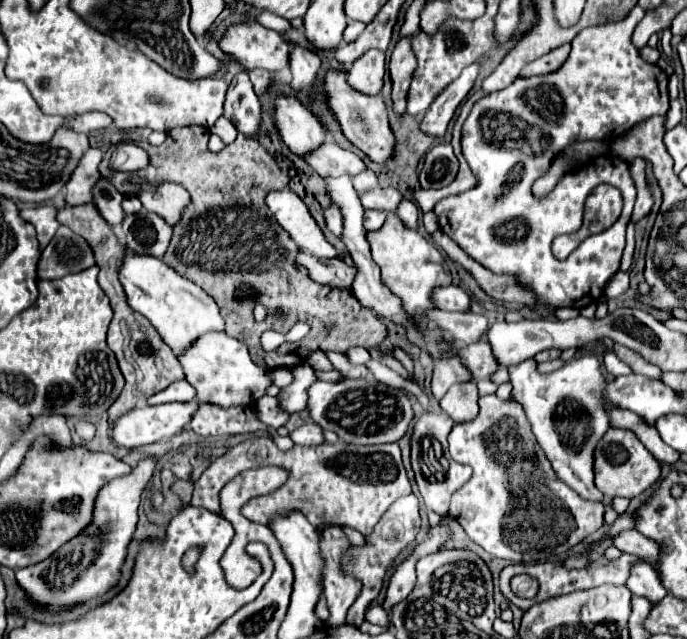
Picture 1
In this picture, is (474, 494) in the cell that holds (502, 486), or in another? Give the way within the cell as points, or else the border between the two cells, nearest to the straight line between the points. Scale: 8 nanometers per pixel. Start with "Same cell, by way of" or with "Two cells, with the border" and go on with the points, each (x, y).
Same cell, by way of (484, 504)

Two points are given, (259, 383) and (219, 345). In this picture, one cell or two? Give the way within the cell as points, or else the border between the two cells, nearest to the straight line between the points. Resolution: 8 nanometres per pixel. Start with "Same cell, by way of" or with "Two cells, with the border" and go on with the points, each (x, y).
Same cell, by way of (238, 360)

